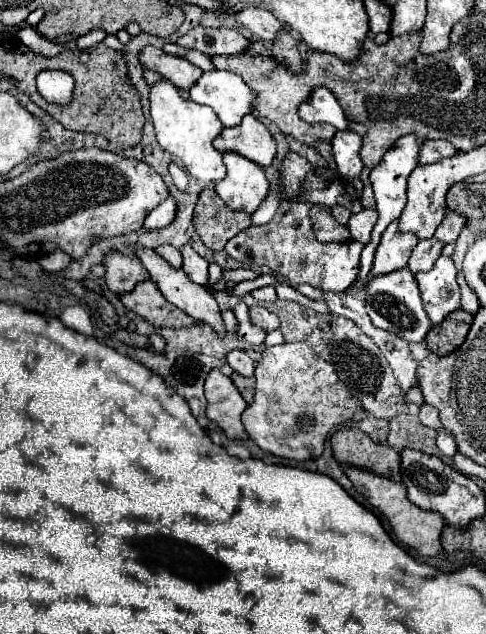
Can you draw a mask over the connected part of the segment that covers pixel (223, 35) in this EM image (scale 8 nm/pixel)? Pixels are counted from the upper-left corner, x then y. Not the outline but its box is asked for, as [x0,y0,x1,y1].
[176,27,252,55]

